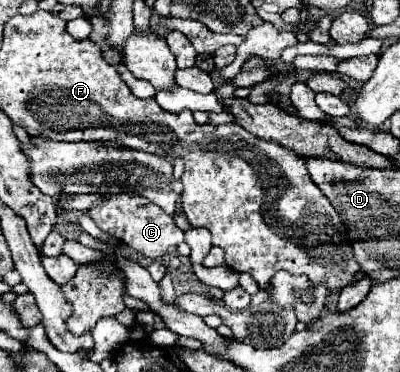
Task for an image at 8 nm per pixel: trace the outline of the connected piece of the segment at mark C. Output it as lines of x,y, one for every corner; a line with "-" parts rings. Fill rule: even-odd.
110,195
104,203
90,209
90,217
102,231
120,237
128,247
150,259
162,257
170,247
176,247
184,241
184,233
176,227
176,223
158,205
150,203
148,199
142,199
140,195

